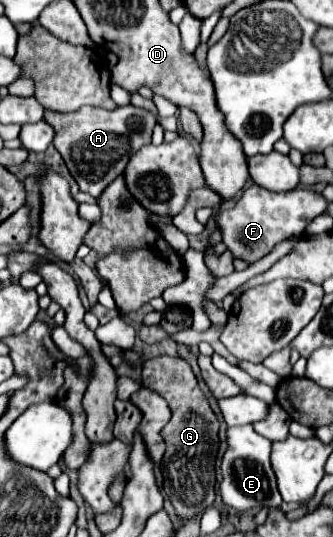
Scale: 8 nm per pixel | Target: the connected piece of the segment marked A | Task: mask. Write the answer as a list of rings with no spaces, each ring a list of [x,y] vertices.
[[[133,104],[119,106],[115,110],[83,106],[77,112],[61,114],[45,110],[43,120],[53,126],[55,138],[53,146],[63,156],[71,176],[77,180],[81,192],[91,196],[101,196],[101,192],[119,176],[127,166],[127,160],[145,144],[151,144],[151,130],[155,126],[155,116]]]

